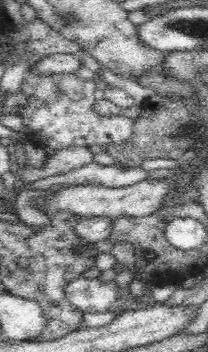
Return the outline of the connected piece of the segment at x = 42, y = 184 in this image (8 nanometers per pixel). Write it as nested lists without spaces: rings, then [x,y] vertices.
[[[93,162],[78,169],[40,178],[31,185],[33,190],[49,189],[52,186],[96,185],[105,187],[128,187],[147,178],[147,173],[141,167],[135,169],[119,169],[119,167],[105,167]]]

